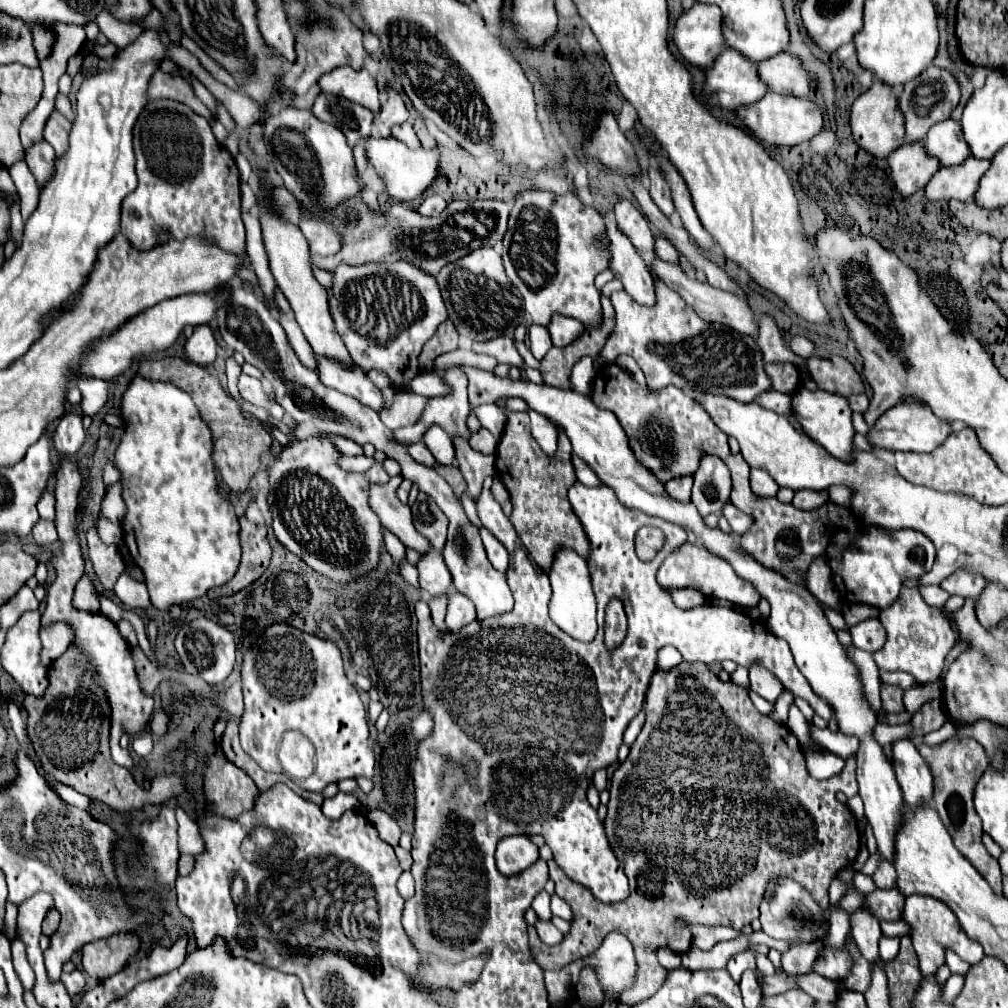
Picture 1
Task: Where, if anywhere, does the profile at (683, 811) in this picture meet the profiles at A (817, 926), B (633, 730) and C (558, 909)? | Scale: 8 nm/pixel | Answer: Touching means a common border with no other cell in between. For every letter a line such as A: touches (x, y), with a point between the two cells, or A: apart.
A: touches (798, 882)
B: touches (641, 728)
C: touches (568, 905)

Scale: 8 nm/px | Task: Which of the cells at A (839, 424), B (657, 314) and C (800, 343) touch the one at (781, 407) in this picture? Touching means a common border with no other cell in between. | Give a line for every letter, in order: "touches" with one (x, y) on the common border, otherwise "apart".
A: touches (790, 403)
B: touches (763, 392)
C: apart

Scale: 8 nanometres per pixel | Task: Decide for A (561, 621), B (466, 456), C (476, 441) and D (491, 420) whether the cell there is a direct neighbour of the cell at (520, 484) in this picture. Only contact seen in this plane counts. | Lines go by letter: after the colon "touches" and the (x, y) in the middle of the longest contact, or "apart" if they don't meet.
A: touches (570, 548)
B: touches (495, 465)
C: touches (496, 447)
D: touches (504, 426)

